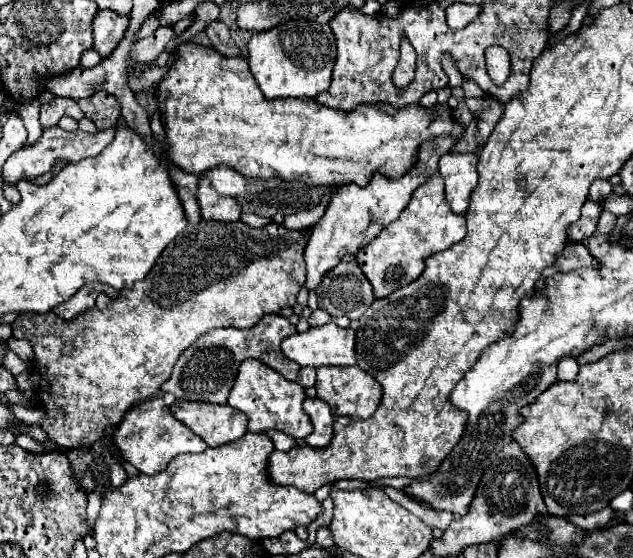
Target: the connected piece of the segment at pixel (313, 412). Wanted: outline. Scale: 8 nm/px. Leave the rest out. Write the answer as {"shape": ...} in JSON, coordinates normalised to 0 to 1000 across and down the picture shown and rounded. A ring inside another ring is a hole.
{"shape":[[[498,711],[498,715],[479,719],[479,737],[485,737],[494,758],[494,776],[482,783],[482,794],[491,801],[513,801],[526,780],[523,729],[517,729],[517,722]]]}

